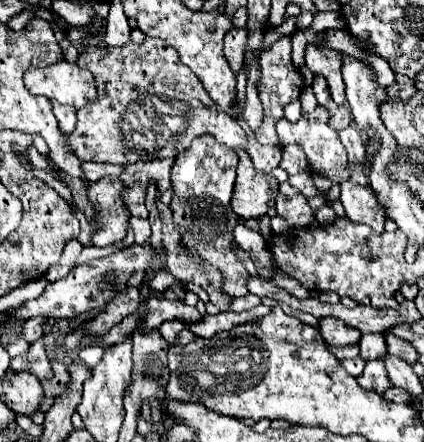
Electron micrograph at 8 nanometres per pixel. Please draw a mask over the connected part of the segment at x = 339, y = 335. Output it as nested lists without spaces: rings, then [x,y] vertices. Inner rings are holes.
[[[326,317],[320,319],[320,333],[326,339],[326,343],[344,347],[344,345],[356,345],[360,341],[360,331],[354,327],[348,327],[344,321],[336,317]]]

